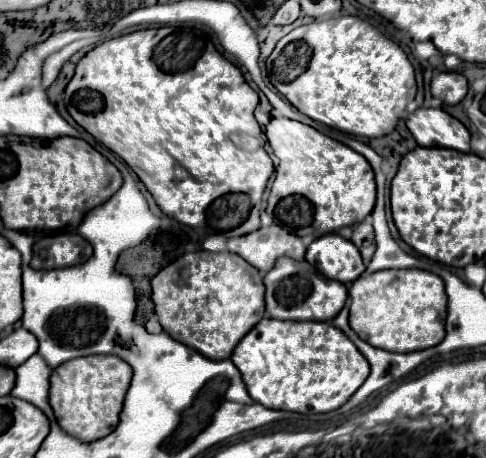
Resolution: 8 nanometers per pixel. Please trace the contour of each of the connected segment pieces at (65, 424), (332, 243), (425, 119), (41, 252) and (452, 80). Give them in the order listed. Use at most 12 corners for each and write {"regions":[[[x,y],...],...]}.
{"regions":[[[118,356],[54,368],[50,406],[82,442],[118,426],[132,368]],[[338,234],[316,238],[306,260],[342,284],[366,270],[356,246]],[[418,108],[406,126],[420,146],[470,152],[468,130],[440,108]],[[60,232],[34,244],[30,266],[54,270],[84,264],[92,246]],[[442,72],[432,94],[444,104],[458,104],[468,92],[466,78]]]}

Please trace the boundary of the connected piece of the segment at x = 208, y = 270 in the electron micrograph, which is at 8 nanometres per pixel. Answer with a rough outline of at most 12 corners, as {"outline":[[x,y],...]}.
{"outline":[[185,253],[152,278],[162,328],[230,358],[264,318],[260,272]]}

